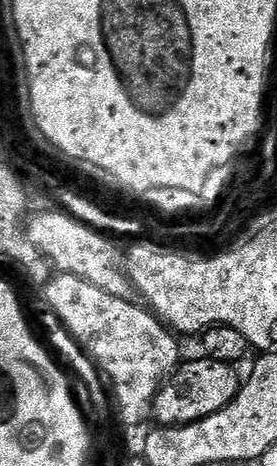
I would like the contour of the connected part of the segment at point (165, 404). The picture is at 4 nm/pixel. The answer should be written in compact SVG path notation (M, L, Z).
M195 356L191 362L183 361L178 369L163 382L154 397L153 417L164 426L183 426L199 422L224 408L239 392L240 374L235 367Z

